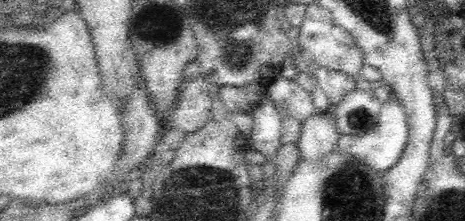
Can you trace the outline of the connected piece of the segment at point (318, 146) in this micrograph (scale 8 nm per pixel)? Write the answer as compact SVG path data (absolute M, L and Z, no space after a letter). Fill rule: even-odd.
M330 110L308 117L301 126L297 140L303 160L320 160L322 156L335 152L340 133Z

